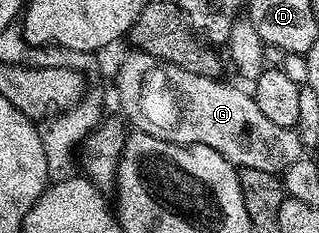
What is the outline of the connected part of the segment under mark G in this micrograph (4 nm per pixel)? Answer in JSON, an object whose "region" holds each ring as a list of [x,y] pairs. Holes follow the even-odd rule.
{"region":[[[132,49],[129,52],[116,71],[116,95],[120,98],[121,109],[130,118],[137,119],[140,122],[137,124],[143,125],[151,134],[185,145],[201,143],[207,147],[213,147],[215,151],[224,151],[229,139],[234,146],[241,147],[241,159],[238,159],[241,168],[253,167],[263,171],[282,173],[291,163],[302,158],[298,131],[270,121],[262,113],[262,109],[258,109],[255,98],[249,92],[247,95],[242,88],[235,87],[232,83],[224,83],[225,81],[211,79],[205,75],[195,75],[182,67],[175,65],[167,67],[161,60],[147,55],[144,51]],[[168,103],[172,103],[172,123],[168,120]]]}

